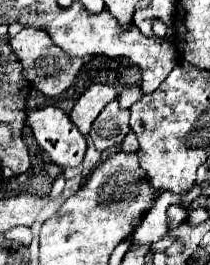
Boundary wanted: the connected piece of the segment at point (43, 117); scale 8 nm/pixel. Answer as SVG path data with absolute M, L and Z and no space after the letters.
M47 106L29 112L27 126L31 126L35 140L57 166L67 168L81 164L87 142L61 108Z

